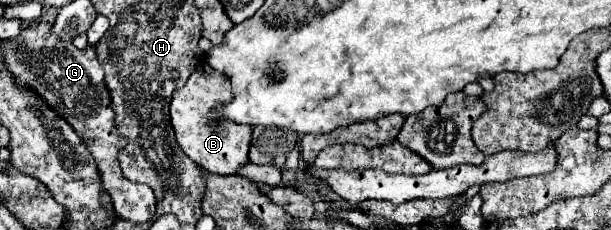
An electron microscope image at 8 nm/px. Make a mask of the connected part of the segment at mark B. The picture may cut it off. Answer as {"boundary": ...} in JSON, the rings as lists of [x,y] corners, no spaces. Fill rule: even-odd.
{"boundary":[[[200,61],[200,65],[190,75],[186,85],[174,91],[170,103],[172,127],[182,151],[202,169],[220,175],[234,175],[236,169],[248,161],[248,143],[252,135],[252,129],[248,125],[224,125],[212,121],[210,117],[212,105],[228,101],[232,97],[230,93],[232,93],[230,81],[222,73],[214,71],[206,61]]]}

